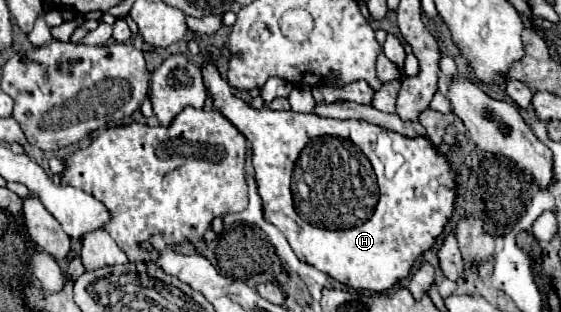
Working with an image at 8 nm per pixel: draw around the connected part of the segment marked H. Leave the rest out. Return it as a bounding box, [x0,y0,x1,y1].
[203,53,455,291]

